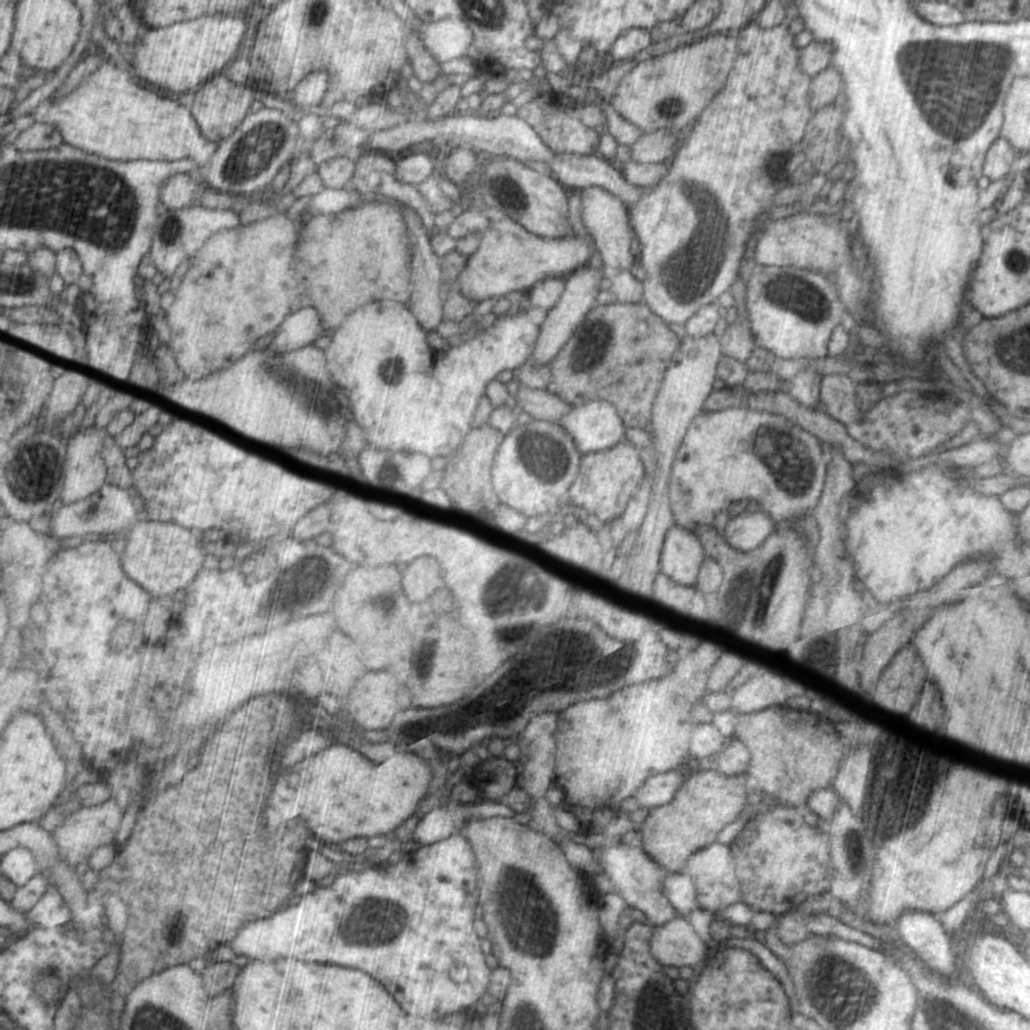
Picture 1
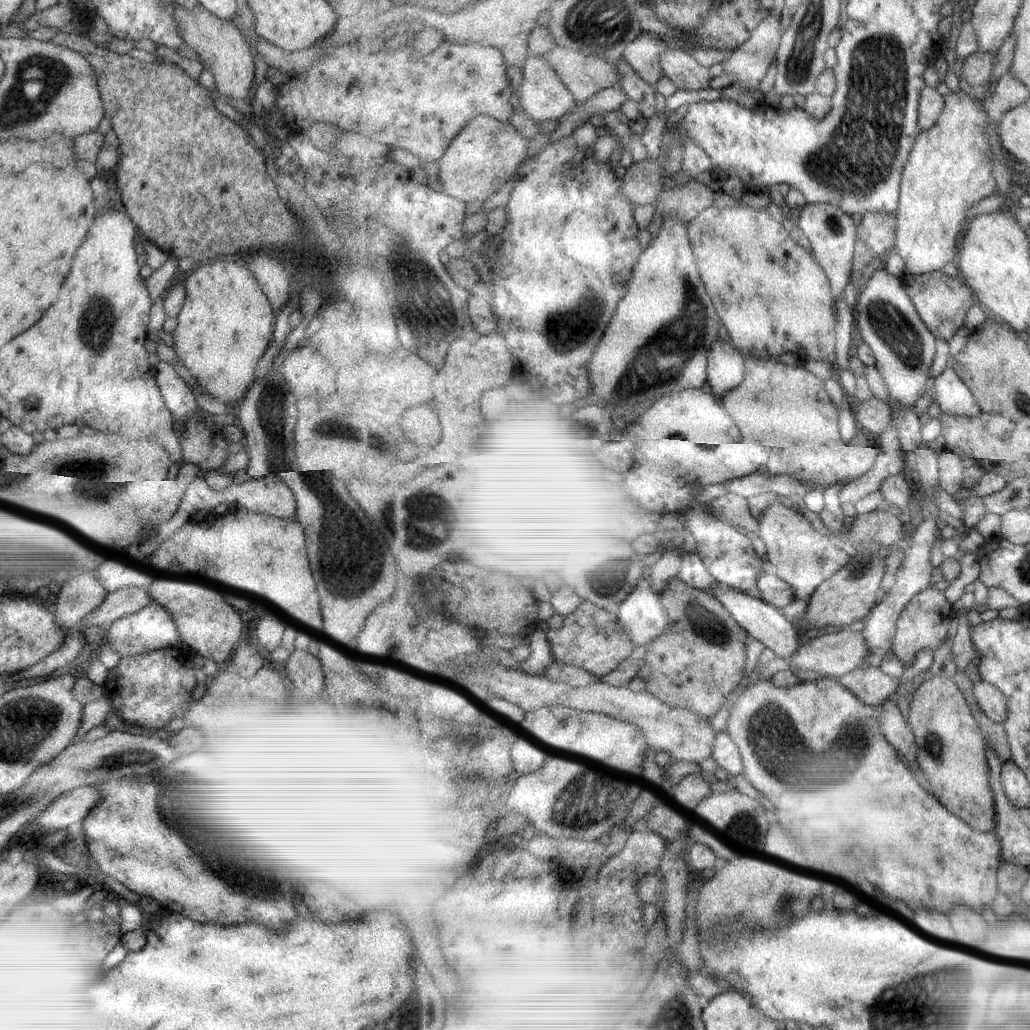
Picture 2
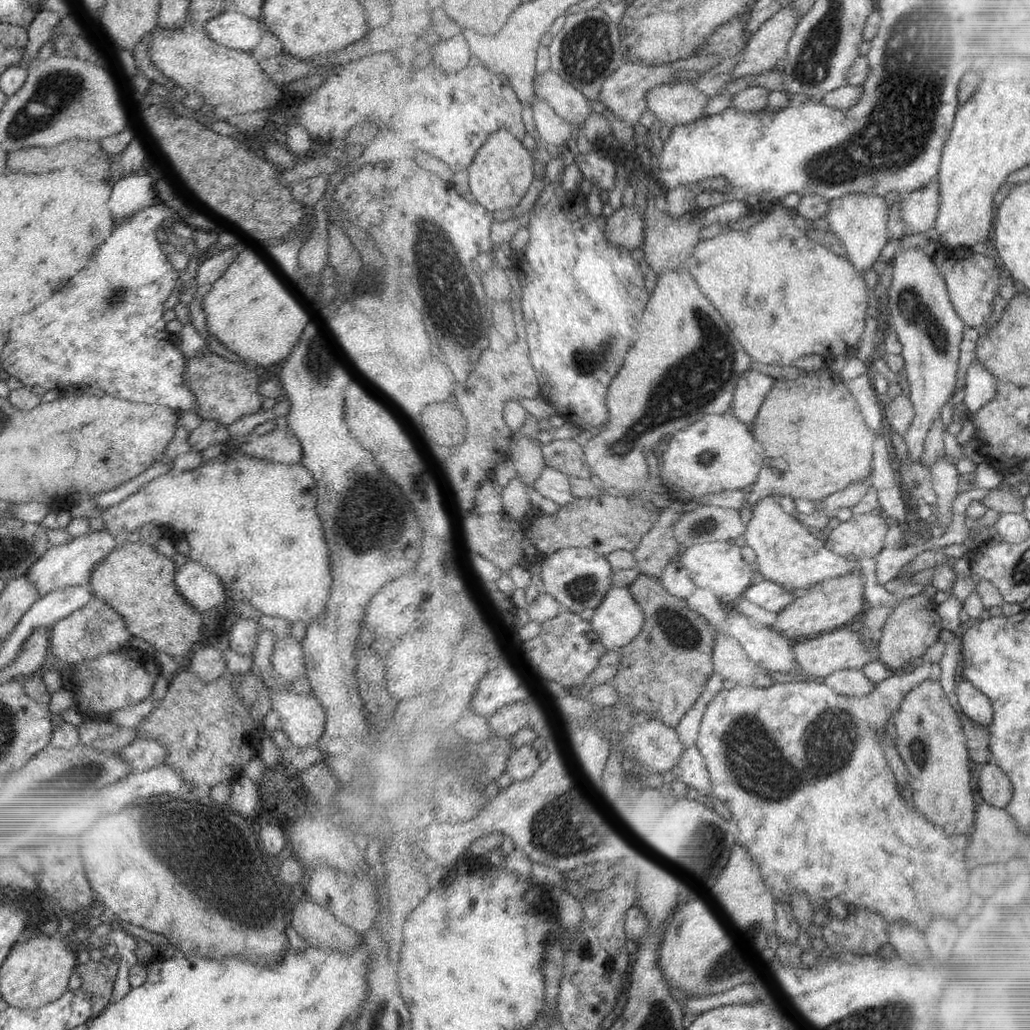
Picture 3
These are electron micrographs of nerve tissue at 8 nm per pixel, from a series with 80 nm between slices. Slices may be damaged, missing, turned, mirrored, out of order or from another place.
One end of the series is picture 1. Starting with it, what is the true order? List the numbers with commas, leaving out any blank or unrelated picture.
1, 2, 3

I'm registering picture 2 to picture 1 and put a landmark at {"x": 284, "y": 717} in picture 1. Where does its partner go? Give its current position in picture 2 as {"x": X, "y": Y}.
{"x": 305, "y": 281}

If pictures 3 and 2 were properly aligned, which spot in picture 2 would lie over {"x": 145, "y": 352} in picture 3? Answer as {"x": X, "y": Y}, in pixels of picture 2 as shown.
{"x": 127, "y": 388}

